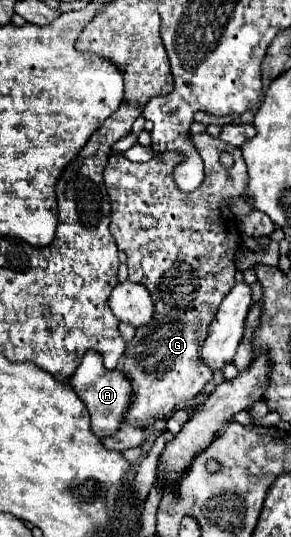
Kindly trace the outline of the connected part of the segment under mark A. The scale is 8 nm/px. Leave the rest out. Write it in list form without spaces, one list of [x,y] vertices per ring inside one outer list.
[[[88,351],[84,355],[82,363],[78,365],[78,369],[74,371],[74,375],[70,377],[70,387],[84,401],[84,405],[90,413],[92,433],[100,439],[114,435],[114,431],[118,431],[118,427],[124,419],[126,407],[130,405],[130,381],[118,369],[106,371],[106,367],[102,363],[102,355],[98,355],[96,351]]]

